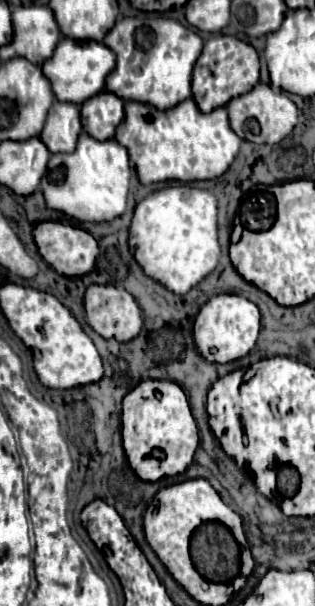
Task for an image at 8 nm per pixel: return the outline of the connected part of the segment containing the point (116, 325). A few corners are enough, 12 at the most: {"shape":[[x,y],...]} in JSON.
{"shape":[[90,285],[88,325],[124,343],[142,329],[142,309],[122,287]]}

